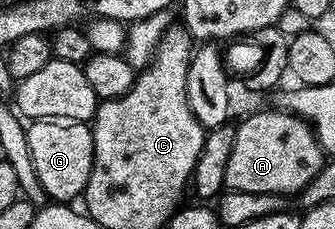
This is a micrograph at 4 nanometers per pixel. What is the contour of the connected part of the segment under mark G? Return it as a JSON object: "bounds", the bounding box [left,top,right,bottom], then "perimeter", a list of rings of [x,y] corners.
{"bounds":[26,120,95,202],"perimeter":[[[37,120],[26,125],[29,153],[44,192],[55,202],[75,202],[87,189],[89,174],[95,157],[93,134],[83,122]]]}

